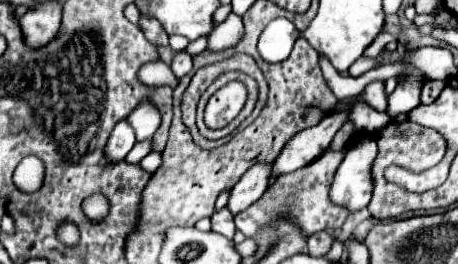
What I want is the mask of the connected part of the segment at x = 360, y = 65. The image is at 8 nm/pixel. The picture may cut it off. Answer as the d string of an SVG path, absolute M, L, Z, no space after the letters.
M360 56L352 66L350 66L350 76L362 76L364 72L368 72L368 70L372 70L374 66L376 66L376 62L380 62L382 60L382 56L376 56L376 58L364 58L364 56Z

